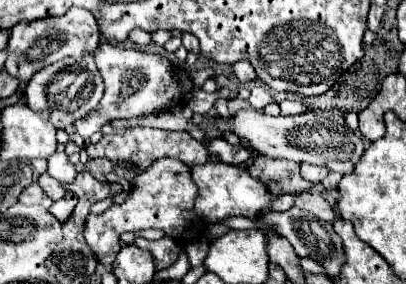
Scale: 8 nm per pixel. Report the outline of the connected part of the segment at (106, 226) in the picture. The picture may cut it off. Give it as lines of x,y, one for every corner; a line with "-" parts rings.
90,158
84,168
90,174
110,174
116,172
118,168
130,172
132,178
132,188
128,192
128,198
122,204
112,204
104,214
90,214
84,224
84,238
88,246
94,250
96,258
110,266
116,258
116,254
122,248
122,234
124,232
142,232
148,228
158,228
166,236
186,242
192,240
200,230
202,222
198,222
194,214
194,198
198,196
198,188
194,180
190,178
190,168
174,158
160,158
158,162
152,162
150,168
138,170
138,166
130,160
110,160
110,158

